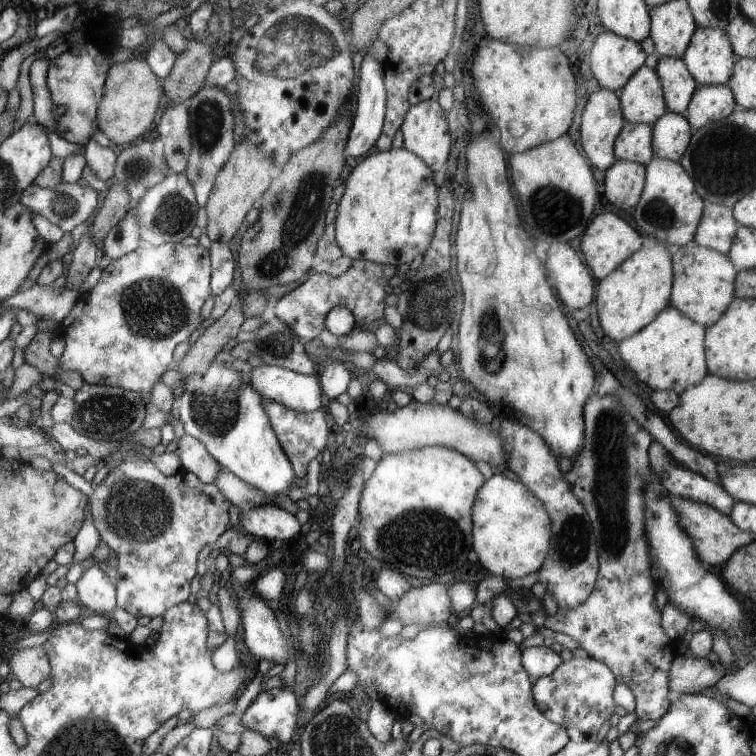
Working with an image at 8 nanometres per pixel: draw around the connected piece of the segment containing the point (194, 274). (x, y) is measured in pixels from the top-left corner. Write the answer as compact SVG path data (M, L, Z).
M164 243L160 246L143 244L136 250L125 254L122 258L112 260L102 271L102 276L100 276L96 286L87 293L80 295L80 298L76 300L76 304L74 304L74 308L70 310L70 314L63 318L60 323L62 326L66 326L66 330L64 330L64 342L66 345L62 355L58 358L60 360L60 370L78 372L82 376L82 380L91 385L113 386L138 392L138 394L142 394L144 404L150 404L151 394L148 394L148 392L150 392L150 388L154 384L158 383L160 374L166 370L168 362L172 360L174 346L178 342L182 342L182 340L186 340L194 332L194 328L200 324L200 308L206 302L206 298L210 298L210 294L212 294L212 290L210 290L210 255L211 252L208 252L206 248L202 248L200 244L188 247L183 246L181 243Z

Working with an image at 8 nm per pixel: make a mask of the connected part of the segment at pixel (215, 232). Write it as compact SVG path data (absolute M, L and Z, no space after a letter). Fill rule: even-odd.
M246 138L234 146L226 164L216 175L212 194L205 206L208 223L204 230L211 242L228 243L234 238L252 204L270 188L274 177L272 164L274 162L268 160L260 150L256 150Z

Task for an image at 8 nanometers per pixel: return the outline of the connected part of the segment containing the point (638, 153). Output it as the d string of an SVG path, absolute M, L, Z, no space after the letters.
M628 121L615 142L615 155L617 159L646 166L655 155L652 152L652 128L648 124Z

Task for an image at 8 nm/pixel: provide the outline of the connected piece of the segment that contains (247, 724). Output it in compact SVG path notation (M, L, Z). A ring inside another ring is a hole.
M286 686L272 688L262 691L250 703L250 706L241 715L242 726L246 730L253 730L266 738L274 738L280 745L287 744L296 728L296 714L298 714L298 700L294 696L294 691Z

